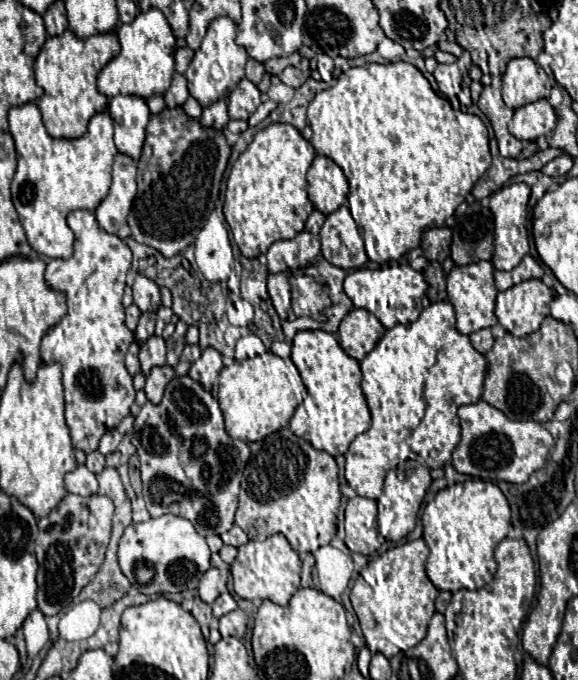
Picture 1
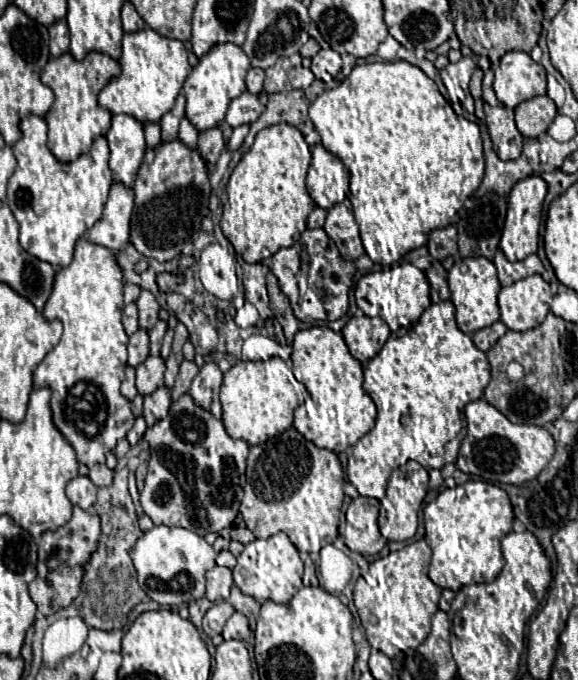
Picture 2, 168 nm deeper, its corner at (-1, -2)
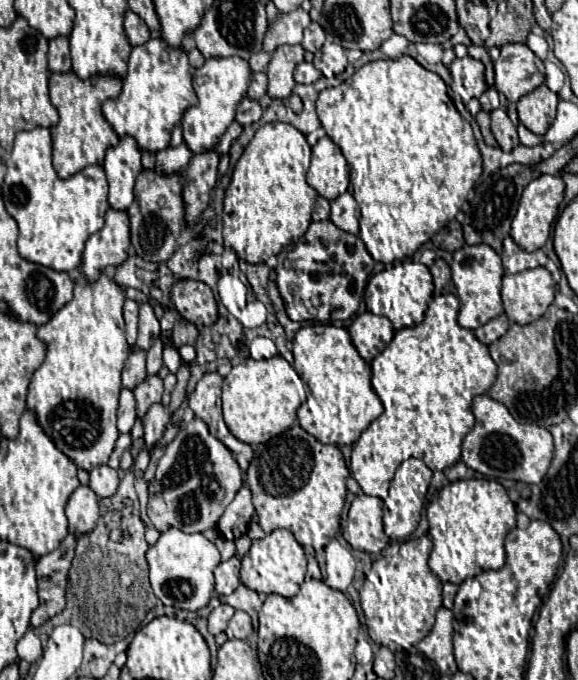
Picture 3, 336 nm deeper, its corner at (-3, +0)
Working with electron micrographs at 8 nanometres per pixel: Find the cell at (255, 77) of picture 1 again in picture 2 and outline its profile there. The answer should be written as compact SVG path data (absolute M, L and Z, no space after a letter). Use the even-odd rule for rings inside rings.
M251 67L247 73L247 91L259 95L263 91L263 81L265 81L265 71Z

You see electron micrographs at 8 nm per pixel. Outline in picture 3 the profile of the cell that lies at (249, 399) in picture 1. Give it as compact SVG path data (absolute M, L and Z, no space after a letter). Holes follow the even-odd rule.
M281 355L273 359L245 359L239 365L233 365L231 373L223 379L222 412L229 431L247 445L267 443L271 437L287 431L297 409L309 396L309 386L299 377L293 365Z

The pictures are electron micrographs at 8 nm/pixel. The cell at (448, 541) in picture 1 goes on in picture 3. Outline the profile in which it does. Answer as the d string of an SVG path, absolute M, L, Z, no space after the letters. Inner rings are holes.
M463 479L443 487L435 501L426 508L429 519L429 537L433 551L429 557L429 569L445 583L461 585L465 579L473 579L483 571L497 571L505 565L505 535L515 527L515 505L509 499L505 487L493 479Z

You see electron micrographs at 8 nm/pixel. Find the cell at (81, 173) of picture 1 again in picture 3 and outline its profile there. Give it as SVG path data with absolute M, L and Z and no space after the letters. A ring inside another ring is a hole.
M47 127L17 133L5 165L3 201L19 225L17 245L21 257L65 273L79 267L85 241L103 227L105 211L109 209L103 165L89 165L69 179L59 179L51 163L51 135Z

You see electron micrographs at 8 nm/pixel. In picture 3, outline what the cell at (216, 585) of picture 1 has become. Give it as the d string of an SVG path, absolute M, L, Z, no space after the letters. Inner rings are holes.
M231 557L229 561L223 561L215 567L215 591L221 597L231 595L237 589L237 585L241 583L239 581L239 567L241 567L239 557Z

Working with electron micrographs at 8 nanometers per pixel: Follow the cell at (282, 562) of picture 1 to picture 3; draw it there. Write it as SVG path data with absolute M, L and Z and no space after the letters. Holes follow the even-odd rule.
M275 529L263 539L253 541L249 553L241 557L241 583L251 591L263 595L277 593L283 597L293 597L303 583L305 571L307 571L307 559L303 547L295 541L293 533L287 529Z

